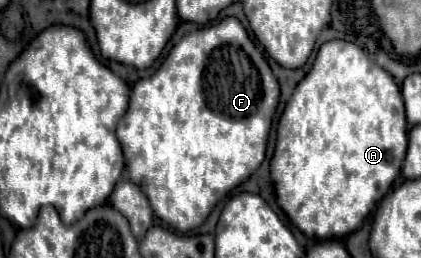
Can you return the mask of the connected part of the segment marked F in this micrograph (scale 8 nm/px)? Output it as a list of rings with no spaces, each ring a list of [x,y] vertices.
[[[237,17],[187,33],[155,75],[133,85],[128,109],[117,125],[129,179],[143,187],[153,213],[173,229],[189,231],[199,227],[211,209],[261,165],[277,101],[279,83]]]

